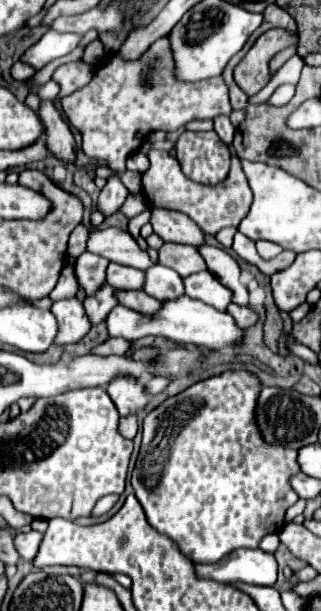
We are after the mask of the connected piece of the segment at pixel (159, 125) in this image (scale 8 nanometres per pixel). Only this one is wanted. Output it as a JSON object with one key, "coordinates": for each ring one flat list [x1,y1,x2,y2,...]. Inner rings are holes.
{"coordinates":[[162,36,136,60,124,60,120,54,110,54,98,66,96,74,86,86,60,102,68,122,82,134,84,154,88,158,106,162,114,172,98,198,98,210,102,210,106,216,114,214,128,198,130,192,118,174,126,172,128,156,138,152,152,132,172,132,192,120,206,120,232,112,228,86,224,84,222,76,200,82,182,82,176,78,168,36]]}

